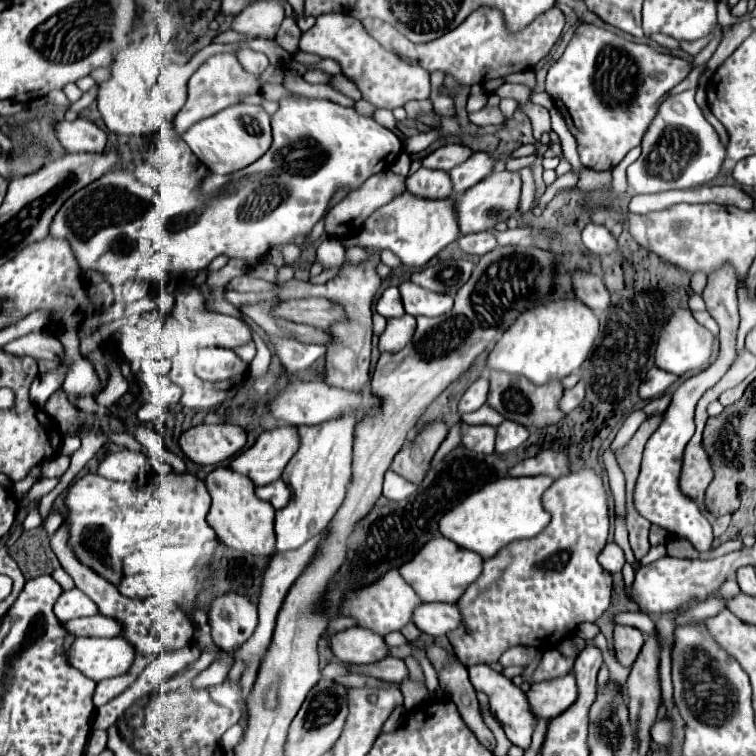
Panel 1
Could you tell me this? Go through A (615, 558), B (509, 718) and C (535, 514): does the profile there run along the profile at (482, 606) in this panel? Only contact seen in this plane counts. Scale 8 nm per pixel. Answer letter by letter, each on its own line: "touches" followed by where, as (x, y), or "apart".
A: touches (599, 561)
B: touches (478, 664)
C: touches (534, 536)

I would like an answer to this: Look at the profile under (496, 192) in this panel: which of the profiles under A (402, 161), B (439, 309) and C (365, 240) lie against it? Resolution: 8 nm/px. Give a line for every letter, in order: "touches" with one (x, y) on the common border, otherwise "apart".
A: apart
B: apart
C: touches (455, 216)

